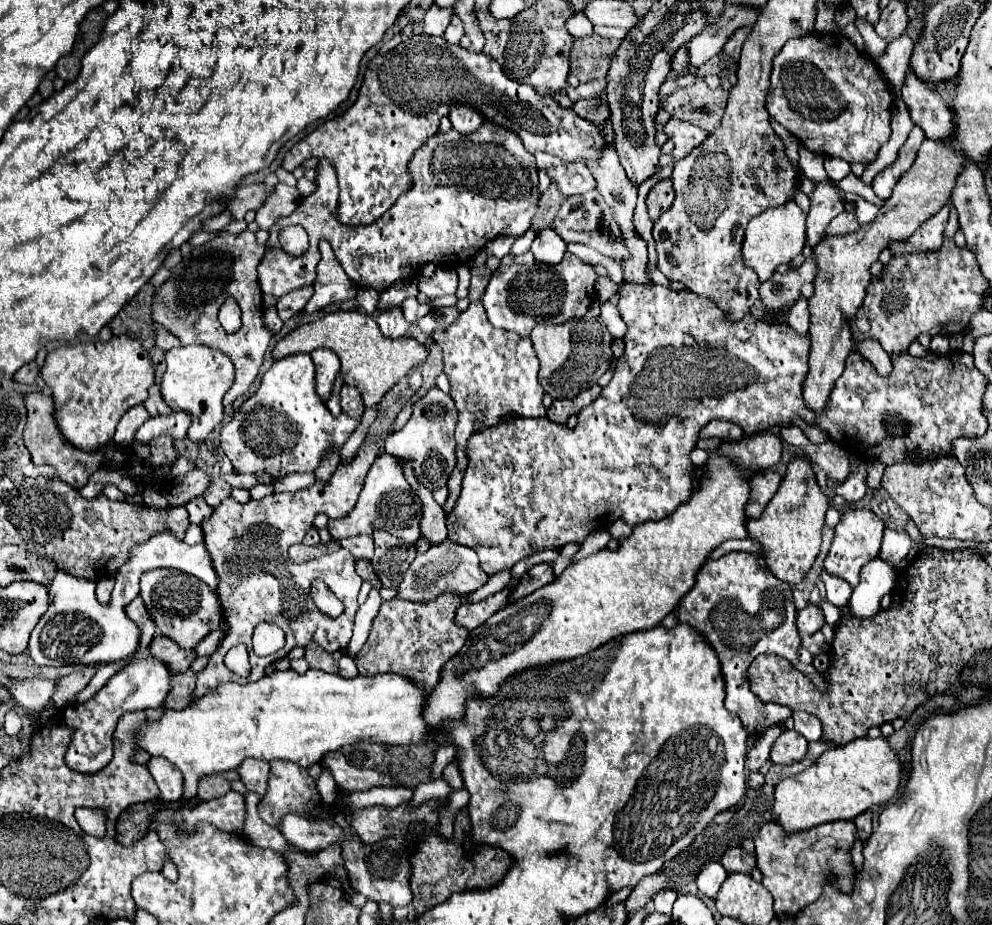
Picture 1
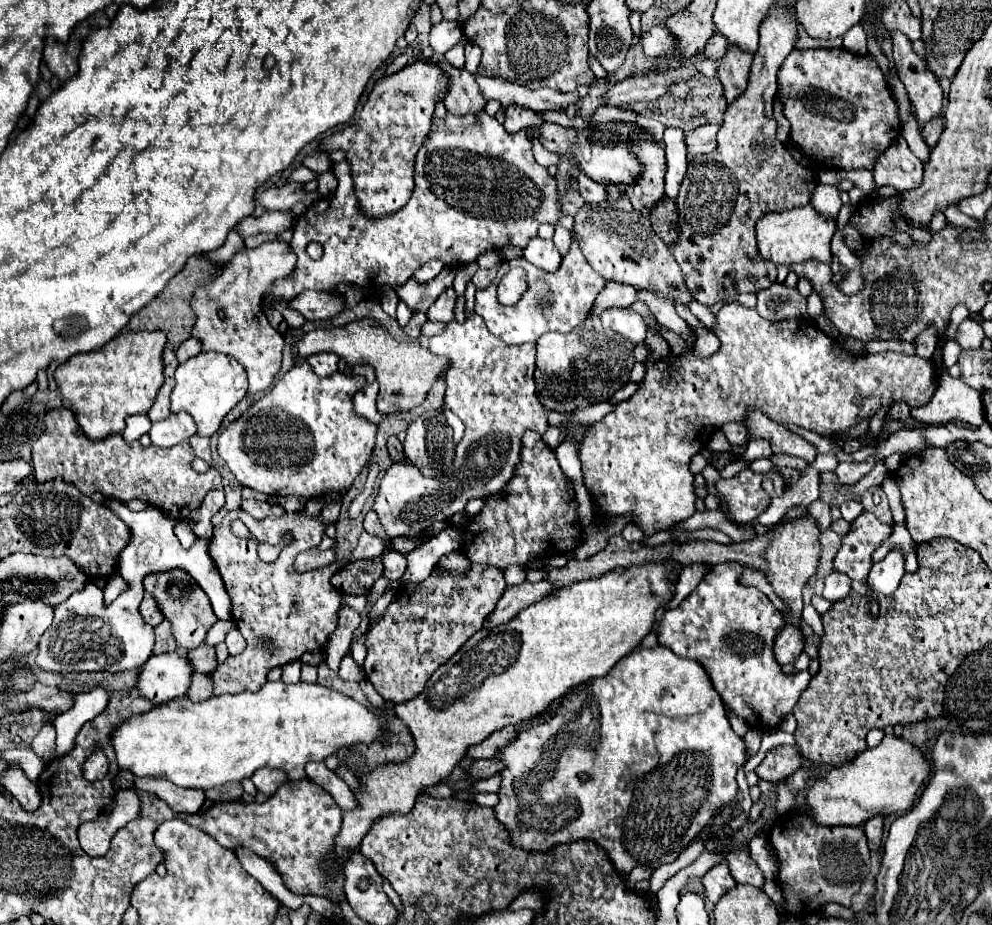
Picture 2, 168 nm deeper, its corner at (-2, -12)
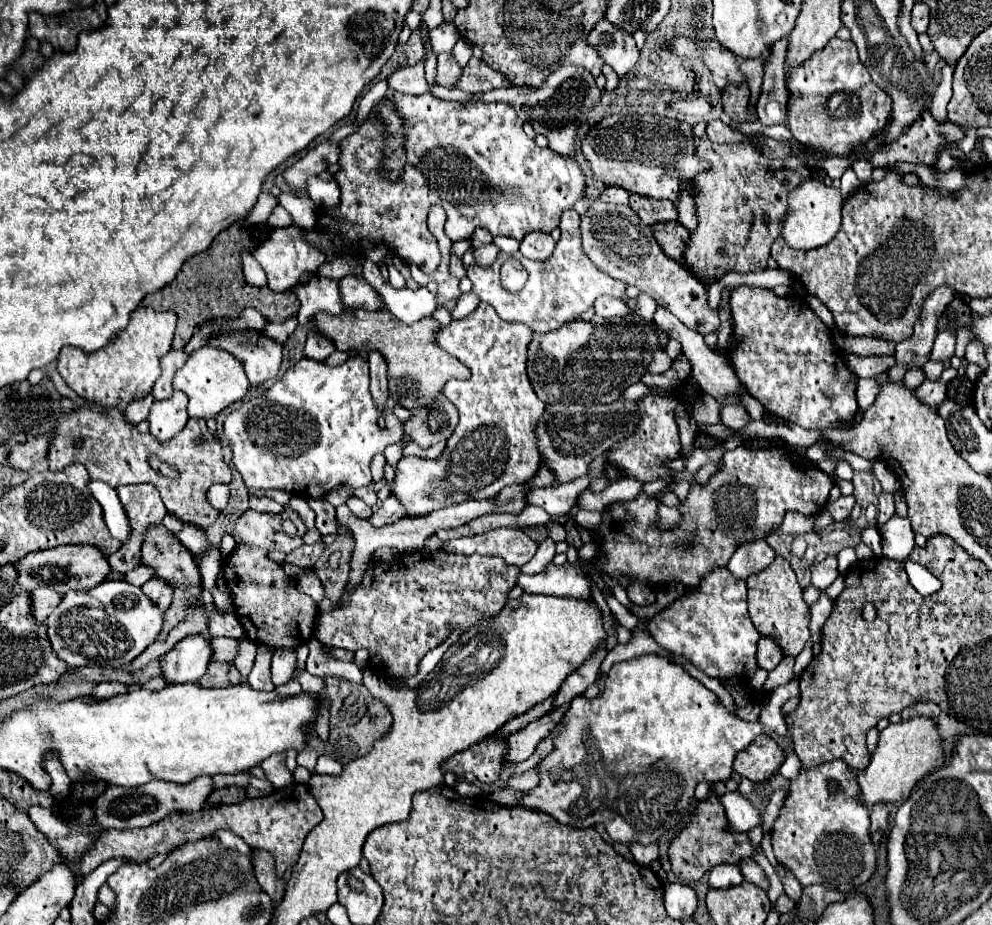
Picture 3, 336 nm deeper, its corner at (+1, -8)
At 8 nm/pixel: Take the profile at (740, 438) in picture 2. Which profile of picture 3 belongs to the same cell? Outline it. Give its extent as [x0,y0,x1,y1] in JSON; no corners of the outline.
[721,405,751,431]

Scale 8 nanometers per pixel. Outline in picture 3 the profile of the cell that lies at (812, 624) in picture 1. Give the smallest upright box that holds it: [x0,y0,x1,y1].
[757,637,783,671]

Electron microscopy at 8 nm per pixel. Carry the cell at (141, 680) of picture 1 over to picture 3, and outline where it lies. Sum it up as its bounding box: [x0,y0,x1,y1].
[161,635,209,685]

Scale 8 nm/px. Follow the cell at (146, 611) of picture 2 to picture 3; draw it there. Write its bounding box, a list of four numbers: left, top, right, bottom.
[141,577,173,611]

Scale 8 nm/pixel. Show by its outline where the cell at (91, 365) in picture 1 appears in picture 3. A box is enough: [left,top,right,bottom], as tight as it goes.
[57,309,175,407]

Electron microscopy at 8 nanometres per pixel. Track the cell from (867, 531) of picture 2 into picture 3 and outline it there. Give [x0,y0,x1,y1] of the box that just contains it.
[877,493,895,527]

